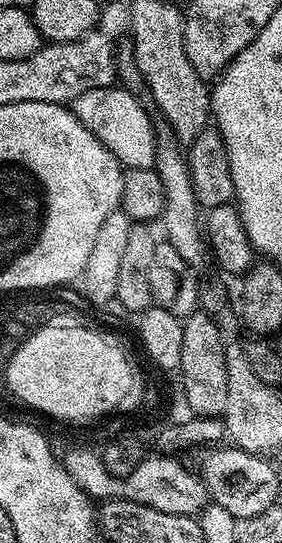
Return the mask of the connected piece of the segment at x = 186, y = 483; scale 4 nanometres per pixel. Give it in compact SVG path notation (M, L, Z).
M88 447L70 448L62 455L62 462L66 473L70 473L72 480L93 500L125 499L138 505L150 505L150 509L158 509L162 513L199 516L210 503L204 480L193 468L191 471L190 468L183 467L176 460L179 458L169 457L164 453L155 454L149 454L132 472L122 476L110 473L103 458L97 452L95 455Z

